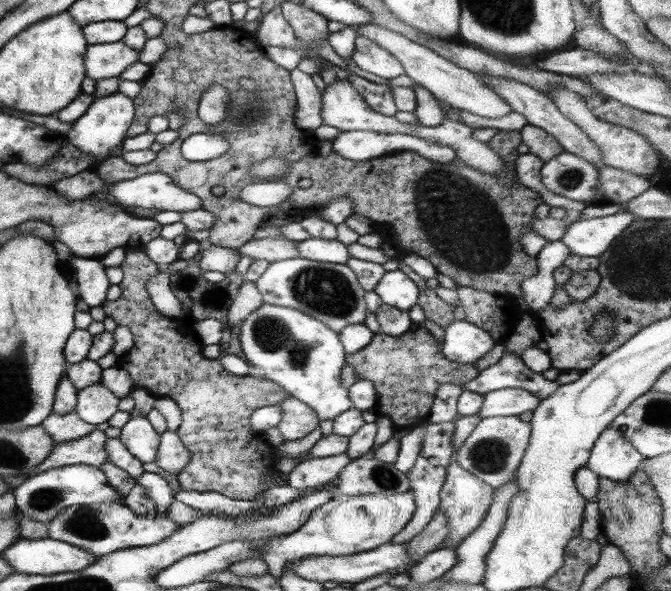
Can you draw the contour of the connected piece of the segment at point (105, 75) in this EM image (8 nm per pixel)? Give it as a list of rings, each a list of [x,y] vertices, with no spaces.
[[[121,40],[114,44],[89,45],[86,51],[86,76],[104,80],[121,76],[122,71],[138,61],[140,50],[132,50]]]

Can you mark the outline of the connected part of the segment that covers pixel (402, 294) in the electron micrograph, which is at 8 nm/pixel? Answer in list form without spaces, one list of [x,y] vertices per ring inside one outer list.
[[[400,269],[386,271],[375,291],[384,303],[409,311],[412,306],[418,304],[420,289],[418,285]]]

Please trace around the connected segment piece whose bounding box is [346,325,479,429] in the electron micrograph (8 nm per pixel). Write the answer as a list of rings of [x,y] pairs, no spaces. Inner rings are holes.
[[[412,325],[398,336],[388,336],[388,334],[376,333],[373,339],[364,347],[354,352],[346,353],[346,365],[352,366],[357,380],[366,380],[373,384],[376,389],[378,416],[390,418],[396,428],[413,428],[429,418],[432,399],[435,396],[435,389],[442,384],[466,385],[475,377],[478,377],[476,363],[456,363],[444,357],[443,350],[438,347],[438,339],[430,334],[421,325]]]

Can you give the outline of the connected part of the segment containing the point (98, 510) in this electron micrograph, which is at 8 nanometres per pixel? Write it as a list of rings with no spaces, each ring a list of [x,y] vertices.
[[[92,503],[72,506],[58,513],[48,523],[48,537],[84,548],[88,554],[104,556],[125,548],[143,547],[167,539],[182,526],[176,526],[170,516],[148,518],[134,514],[122,503]]]

